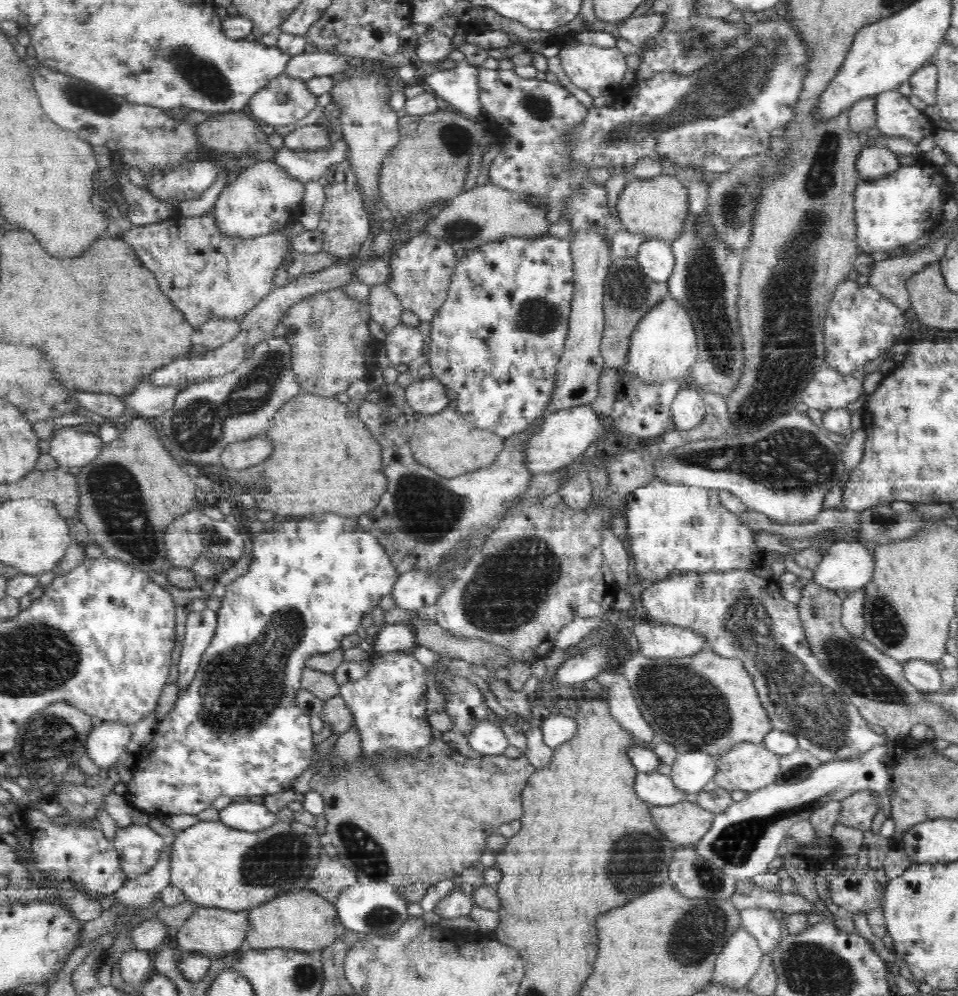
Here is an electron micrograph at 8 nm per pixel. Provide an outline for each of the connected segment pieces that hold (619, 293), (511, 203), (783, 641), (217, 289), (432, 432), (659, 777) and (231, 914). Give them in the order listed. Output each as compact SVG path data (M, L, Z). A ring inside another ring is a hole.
M622 257L610 264L605 284L605 328L601 340L601 355L605 366L618 370L629 359L629 344L640 319L659 301L668 296L667 282L653 281L635 257Z
M489 183L451 198L437 216L426 222L422 233L452 245L454 250L468 250L505 236L540 237L552 226L546 218L548 211L545 194L513 192Z
M735 569L734 571L719 572L710 571L704 573L690 572L684 575L674 574L661 581L641 584L639 586L642 598L642 604L647 610L647 614L651 620L656 620L657 623L663 625L676 625L682 628L688 628L692 632L699 635L699 638L703 639L705 648L708 651L715 652L717 656L722 656L726 659L737 659L742 662L743 668L746 669L748 675L754 681L755 691L758 693L759 699L771 720L774 728L790 733L797 738L797 743L801 749L804 749L814 756L818 757L823 763L830 762L832 760L854 760L860 758L861 755L868 754L874 747L878 745L886 744L890 738L886 733L882 735L876 734L876 732L870 729L870 722L860 715L858 708L854 706L848 698L848 695L844 694L840 685L834 680L834 677L830 676L828 671L822 667L822 664L813 656L813 652L809 647L806 633L804 632L798 606L789 602L781 592L778 584L765 580L764 578L754 575L750 571Z
M212 210L200 216L170 216L154 224L133 225L121 238L135 250L141 263L155 274L159 288L173 301L174 307L185 313L186 320L199 332L210 317L240 321L273 289L276 270L285 266L284 259L291 253L283 230L253 239L227 238L215 225Z
M446 407L433 415L420 415L414 424L409 446L418 463L434 469L440 476L454 478L496 462L505 447L505 439L488 429L479 429L466 421L457 409Z
M637 771L634 781L637 795L649 805L674 806L682 802L693 800L697 794L690 795L678 790L668 775L656 772Z
M197 906L178 929L177 943L186 952L198 952L213 958L241 949L249 930L249 909L229 911L223 908Z

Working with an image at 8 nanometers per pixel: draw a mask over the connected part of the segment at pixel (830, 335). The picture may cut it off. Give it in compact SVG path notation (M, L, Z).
M854 276L842 281L837 284L824 318L824 364L842 374L853 375L855 370L862 370L868 360L882 356L896 344L898 336L905 332L906 317L906 312L873 286L858 284Z

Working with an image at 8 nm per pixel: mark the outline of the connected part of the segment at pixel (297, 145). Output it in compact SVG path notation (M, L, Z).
M323 122L294 129L283 137L283 143L286 148L307 151L317 151L333 144Z

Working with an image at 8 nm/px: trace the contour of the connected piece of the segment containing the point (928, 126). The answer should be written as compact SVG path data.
M898 89L875 96L875 120L882 135L904 137L914 143L934 135L939 129L926 112L916 110Z

